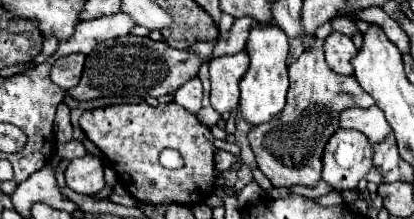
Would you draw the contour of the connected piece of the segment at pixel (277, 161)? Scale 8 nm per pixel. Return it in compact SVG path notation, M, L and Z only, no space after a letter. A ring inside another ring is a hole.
M314 38L310 48L288 68L290 88L284 110L274 120L254 126L248 142L256 154L258 168L274 186L308 186L314 188L322 174L322 154L330 136L338 130L338 116L346 108L370 108L374 100L362 90L354 76L342 76L328 68L324 60L324 40Z

